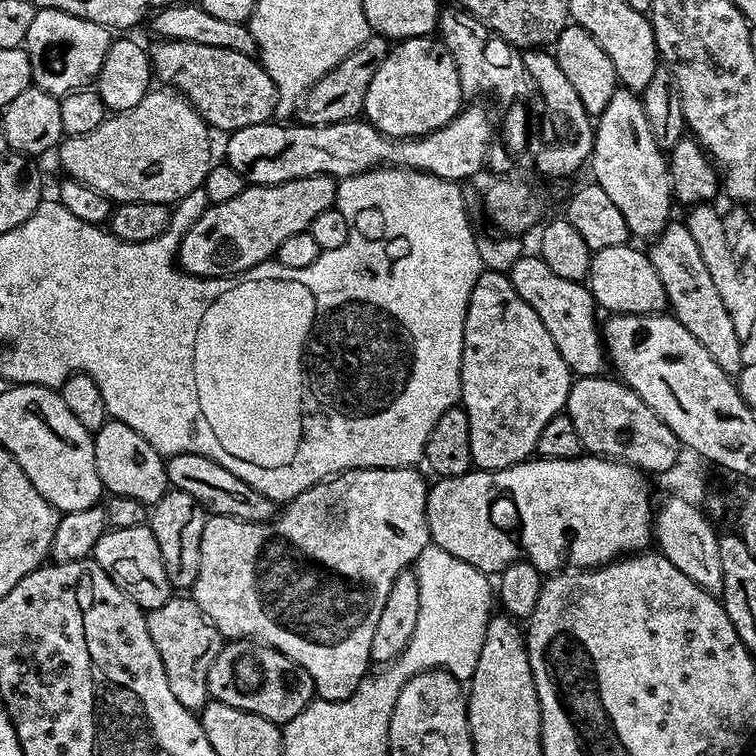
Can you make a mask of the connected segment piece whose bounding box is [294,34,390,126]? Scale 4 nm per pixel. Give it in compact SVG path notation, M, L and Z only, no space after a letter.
M369 34L366 42L354 50L354 54L346 54L346 58L342 58L334 70L322 74L322 78L308 88L306 95L300 97L295 119L310 126L330 126L357 119L364 110L366 90L370 90L370 82L374 82L374 74L378 74L378 66L386 62L389 51L390 41L386 37Z

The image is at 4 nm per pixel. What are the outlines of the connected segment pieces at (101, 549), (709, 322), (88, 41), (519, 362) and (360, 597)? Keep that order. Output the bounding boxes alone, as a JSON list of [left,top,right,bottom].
[[92,525,172,611],[646,223,742,373],[24,10,113,97],[460,271,574,472],[190,466,430,700]]

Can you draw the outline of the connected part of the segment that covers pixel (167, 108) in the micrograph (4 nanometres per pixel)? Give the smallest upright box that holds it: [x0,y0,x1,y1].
[58,90,214,206]

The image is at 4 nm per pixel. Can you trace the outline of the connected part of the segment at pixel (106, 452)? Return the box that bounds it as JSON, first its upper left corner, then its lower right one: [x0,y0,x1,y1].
[92,419,169,506]

